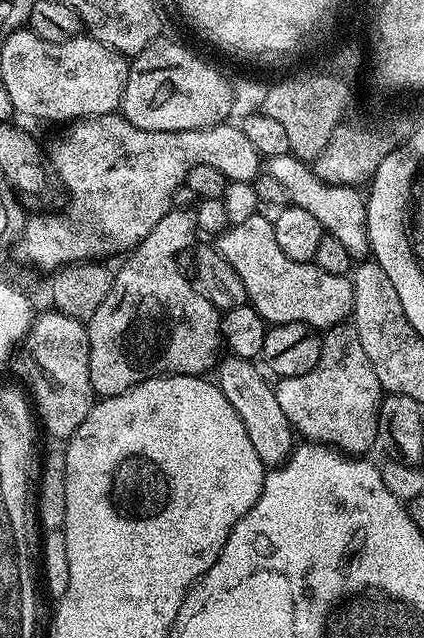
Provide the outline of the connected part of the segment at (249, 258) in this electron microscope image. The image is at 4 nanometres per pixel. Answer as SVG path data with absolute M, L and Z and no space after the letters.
M259 214L239 224L231 224L221 236L217 237L216 247L228 262L228 266L232 266L236 274L240 274L240 282L244 282L247 301L262 315L267 325L308 324L311 328L325 330L351 319L354 295L350 276L328 274L327 270L318 268L314 262L309 264L292 262L276 242L274 221L269 215L266 217L265 214Z

